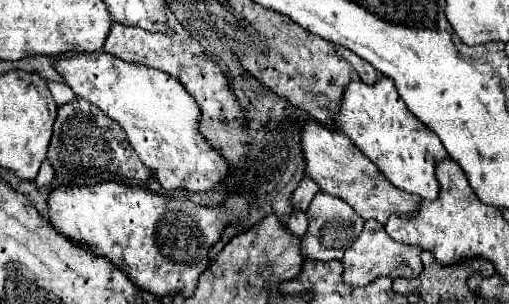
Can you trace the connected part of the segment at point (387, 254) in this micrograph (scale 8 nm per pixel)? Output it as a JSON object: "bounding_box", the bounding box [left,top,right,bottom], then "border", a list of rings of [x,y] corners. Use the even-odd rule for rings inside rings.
{"bounding_box":[341,220,421,288],"border":[[[367,220],[359,238],[353,242],[353,246],[345,252],[341,264],[343,264],[343,284],[351,286],[351,288],[359,288],[359,286],[367,286],[371,284],[371,280],[379,278],[379,276],[389,276],[389,278],[417,278],[417,274],[421,272],[421,250],[417,246],[407,246],[407,244],[399,244],[395,240],[389,238],[389,234],[385,232],[383,224],[375,222],[375,220]]]}

